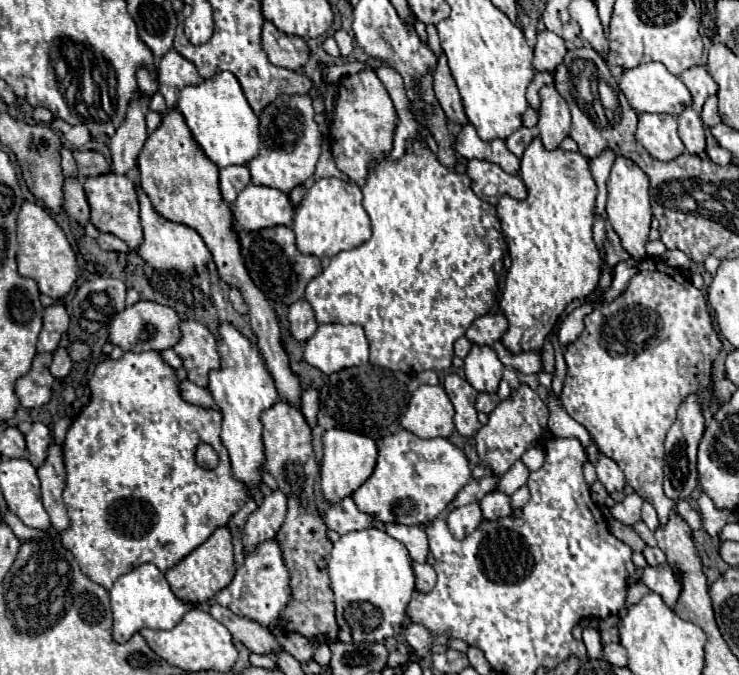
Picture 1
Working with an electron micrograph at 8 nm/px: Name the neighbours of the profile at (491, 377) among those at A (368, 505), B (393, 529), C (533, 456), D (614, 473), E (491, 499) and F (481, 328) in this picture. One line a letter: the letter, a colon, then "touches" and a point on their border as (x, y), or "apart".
A: apart
B: apart
C: apart
D: apart
E: apart
F: touches (482, 344)

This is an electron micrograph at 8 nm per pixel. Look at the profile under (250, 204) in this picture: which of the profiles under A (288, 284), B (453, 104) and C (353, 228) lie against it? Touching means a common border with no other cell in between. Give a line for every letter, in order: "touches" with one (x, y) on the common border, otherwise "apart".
A: touches (267, 227)
B: apart
C: touches (293, 216)

